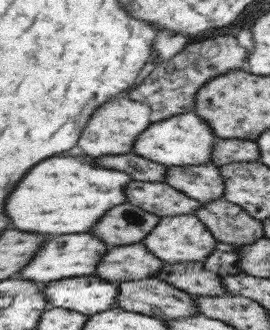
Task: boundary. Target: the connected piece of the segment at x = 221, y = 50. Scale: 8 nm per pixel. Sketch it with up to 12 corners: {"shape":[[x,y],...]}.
{"shape":[[230,35],[146,65],[132,91],[151,122],[194,111],[194,89],[240,69]]}

